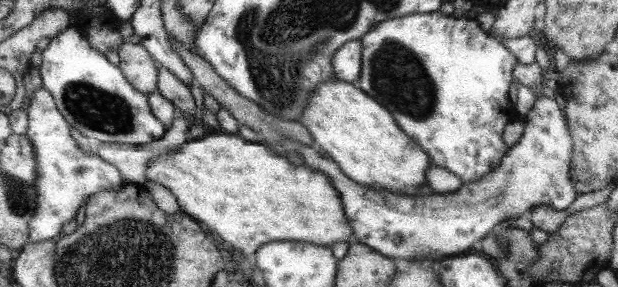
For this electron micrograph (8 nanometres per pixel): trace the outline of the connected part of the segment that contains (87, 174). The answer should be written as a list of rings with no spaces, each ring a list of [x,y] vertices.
[[[44,86],[31,95],[30,105],[27,109],[29,125],[27,136],[33,141],[38,154],[38,188],[37,213],[31,220],[30,243],[41,243],[57,240],[62,236],[61,230],[66,222],[73,220],[75,212],[79,210],[79,202],[85,196],[97,192],[117,192],[125,184],[122,175],[116,166],[105,162],[98,156],[91,156],[91,152],[83,154],[77,150],[73,142],[68,118],[61,114],[56,99]]]

